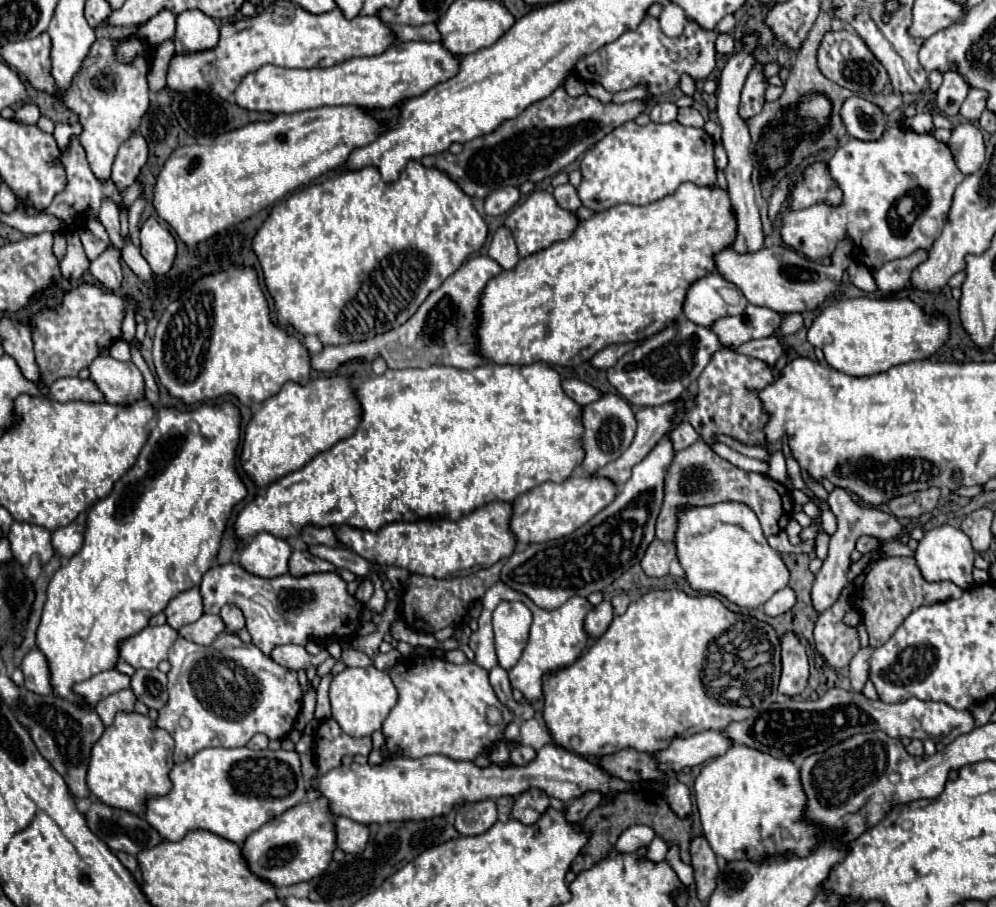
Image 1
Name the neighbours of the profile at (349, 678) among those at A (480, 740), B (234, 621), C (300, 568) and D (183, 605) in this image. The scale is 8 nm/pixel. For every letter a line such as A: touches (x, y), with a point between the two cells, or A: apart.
A: touches (396, 698)
B: apart
C: apart
D: apart

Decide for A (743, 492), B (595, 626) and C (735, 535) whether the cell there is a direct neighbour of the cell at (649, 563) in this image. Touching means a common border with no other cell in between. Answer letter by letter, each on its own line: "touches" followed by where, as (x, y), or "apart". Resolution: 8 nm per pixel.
A: touches (663, 541)
B: apart
C: touches (674, 549)

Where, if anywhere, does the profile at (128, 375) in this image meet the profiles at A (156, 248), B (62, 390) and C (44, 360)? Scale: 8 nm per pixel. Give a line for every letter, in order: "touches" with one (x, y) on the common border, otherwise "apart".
A: apart
B: touches (97, 388)
C: touches (93, 360)

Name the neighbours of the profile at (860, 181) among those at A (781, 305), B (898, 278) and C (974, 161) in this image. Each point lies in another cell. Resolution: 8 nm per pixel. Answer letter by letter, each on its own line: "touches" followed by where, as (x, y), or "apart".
A: touches (839, 241)
B: touches (900, 258)
C: touches (955, 160)

